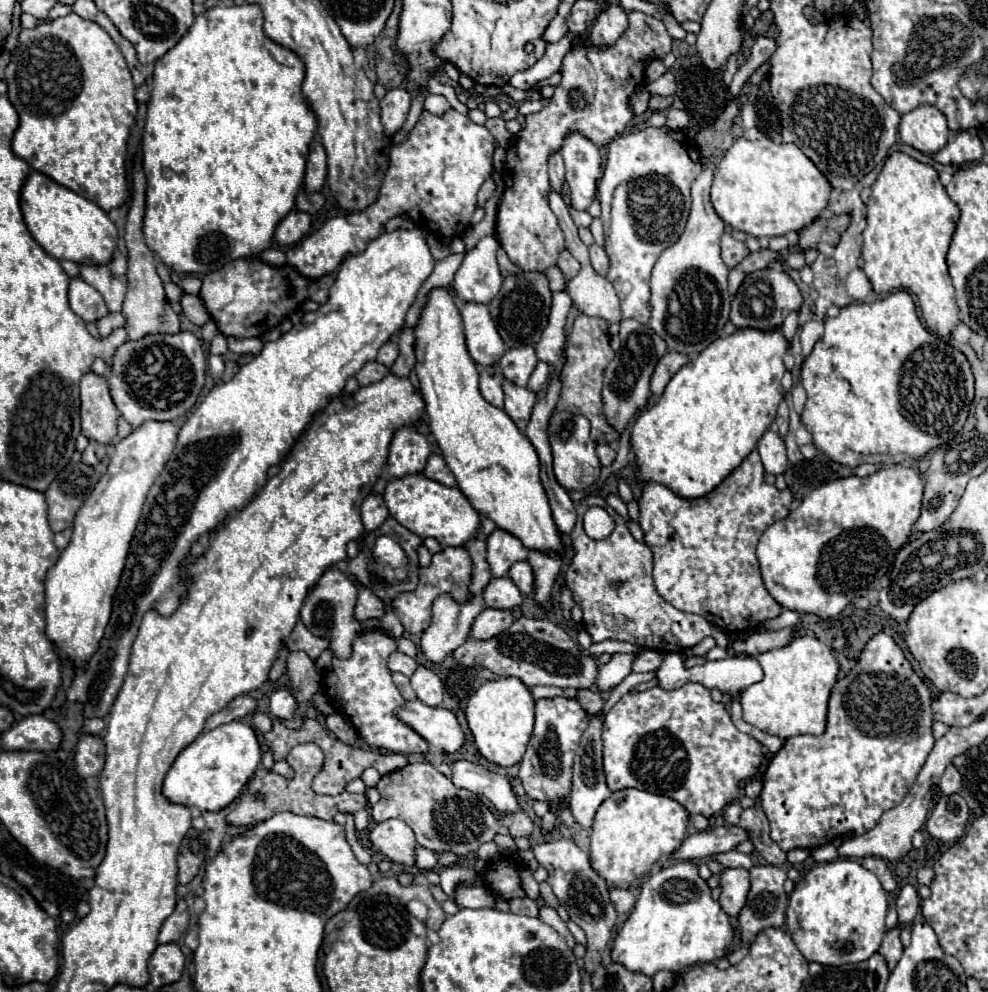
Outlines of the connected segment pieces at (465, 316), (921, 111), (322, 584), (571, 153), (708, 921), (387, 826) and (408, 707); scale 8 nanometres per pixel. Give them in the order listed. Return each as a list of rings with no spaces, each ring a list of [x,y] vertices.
[[[464,302],[460,306],[460,314],[466,334],[466,346],[476,364],[492,366],[494,362],[500,362],[506,348],[490,318],[488,306],[478,302]]]
[[[918,106],[902,116],[900,140],[924,154],[936,154],[948,142],[946,118],[938,108]]]
[[[330,566],[324,570],[320,580],[316,582],[316,588],[308,594],[302,610],[300,610],[300,620],[302,624],[314,634],[314,636],[324,636],[330,638],[330,650],[338,658],[350,656],[352,650],[352,640],[362,632],[360,622],[354,620],[354,606],[358,598],[358,588],[354,582],[348,578],[346,572],[338,570],[336,566]]]
[[[570,134],[560,152],[566,164],[572,208],[588,210],[590,202],[596,198],[596,182],[602,170],[600,150],[580,134]]]
[[[676,862],[668,868],[662,868],[650,874],[642,882],[640,896],[630,912],[628,920],[624,922],[622,930],[618,932],[612,948],[614,962],[620,962],[628,970],[644,972],[654,976],[658,970],[686,970],[698,962],[716,962],[724,956],[726,946],[732,946],[732,926],[730,916],[722,910],[722,906],[712,898],[712,890],[706,880],[700,878],[698,866],[694,862]]]
[[[384,820],[374,824],[374,828],[368,830],[368,840],[372,846],[388,856],[392,862],[412,866],[414,864],[414,848],[416,838],[414,832],[400,820]]]
[[[414,700],[406,702],[400,710],[396,710],[396,714],[410,724],[432,748],[454,754],[466,744],[466,734],[456,714],[446,708],[432,708],[420,700]]]

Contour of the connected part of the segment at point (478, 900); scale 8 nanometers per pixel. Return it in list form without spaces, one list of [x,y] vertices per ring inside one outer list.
[[[458,886],[452,894],[452,900],[456,900],[458,908],[498,908],[502,912],[508,910],[506,902],[494,902],[494,898],[490,898],[490,894],[482,890],[482,886]]]

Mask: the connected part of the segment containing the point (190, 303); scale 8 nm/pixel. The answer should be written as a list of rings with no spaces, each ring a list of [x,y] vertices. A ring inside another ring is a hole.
[[[184,294],[182,298],[182,308],[184,308],[184,316],[194,322],[196,326],[204,326],[210,322],[210,314],[206,312],[202,300],[198,296],[192,296],[192,294]]]

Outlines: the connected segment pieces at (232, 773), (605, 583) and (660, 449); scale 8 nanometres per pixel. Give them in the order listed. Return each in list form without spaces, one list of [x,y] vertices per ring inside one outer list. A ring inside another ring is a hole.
[[[234,720],[230,724],[222,724],[206,734],[200,734],[190,746],[186,746],[172,768],[168,770],[162,794],[166,800],[182,806],[194,806],[200,812],[218,812],[226,808],[250,780],[254,770],[262,760],[262,750],[252,726]]]
[[[588,496],[578,506],[578,520],[572,530],[574,560],[566,572],[566,584],[572,590],[572,598],[580,602],[584,618],[582,626],[590,634],[592,644],[604,642],[606,638],[640,644],[658,652],[680,652],[700,644],[712,634],[712,624],[698,614],[688,614],[668,604],[654,588],[652,580],[652,552],[646,544],[636,542],[620,518],[606,504],[602,496]],[[590,506],[604,508],[614,520],[616,528],[608,538],[592,540],[582,528],[582,516]],[[622,582],[620,588],[614,584]]]
[[[736,330],[730,336],[718,338],[718,342],[712,342],[702,350],[702,354],[682,366],[668,382],[660,400],[652,408],[644,408],[630,430],[630,446],[636,454],[638,480],[644,484],[664,484],[676,496],[688,500],[710,494],[744,462],[774,422],[776,408],[784,398],[780,380],[786,372],[782,362],[786,350],[788,342],[784,340],[782,330],[770,330],[770,334],[762,334],[762,330]]]

